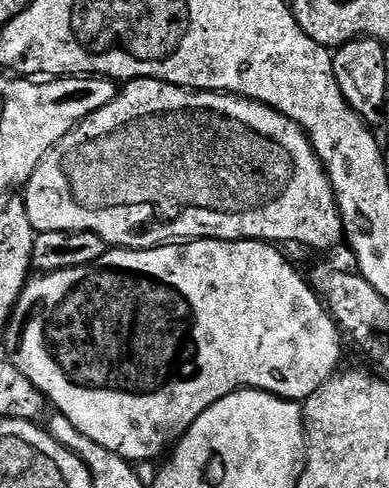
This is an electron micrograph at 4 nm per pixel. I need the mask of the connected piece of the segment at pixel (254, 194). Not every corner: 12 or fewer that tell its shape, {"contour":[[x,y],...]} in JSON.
{"contour":[[150,78],[23,187],[110,247],[342,245],[279,111]]}

